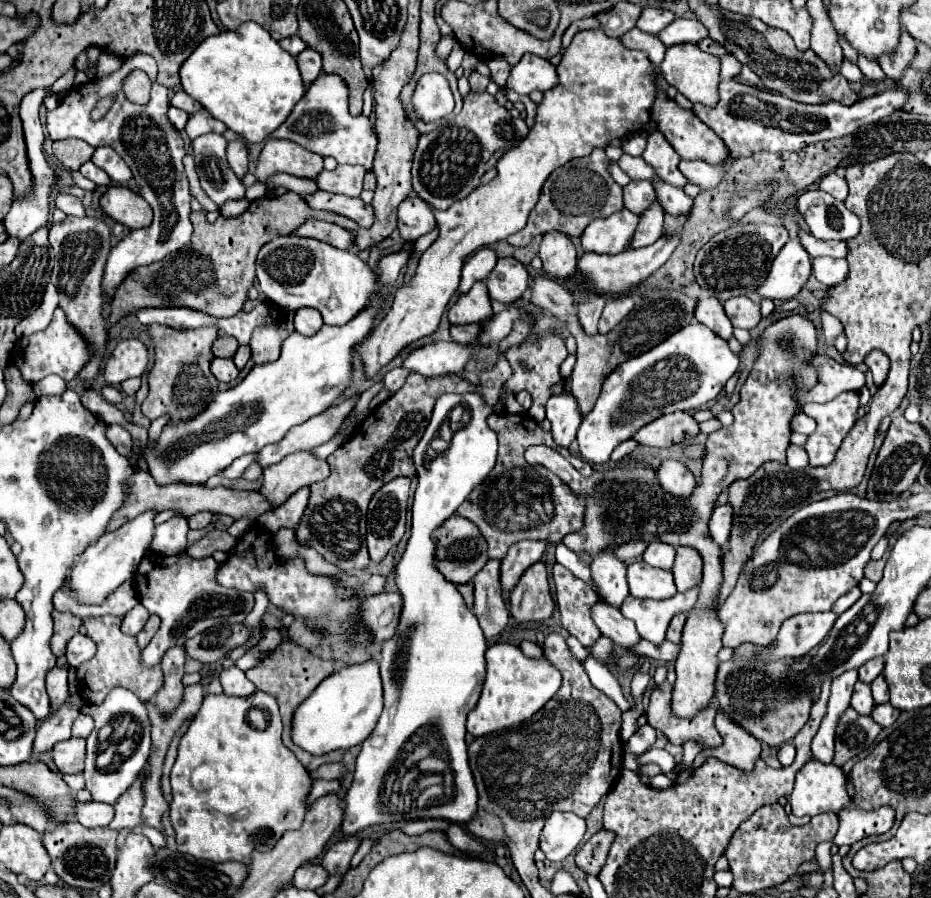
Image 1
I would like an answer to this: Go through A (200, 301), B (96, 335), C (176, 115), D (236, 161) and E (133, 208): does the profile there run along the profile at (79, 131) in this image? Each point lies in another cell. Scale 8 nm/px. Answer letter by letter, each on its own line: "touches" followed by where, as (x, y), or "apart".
A: touches (158, 260)
B: touches (102, 276)
C: touches (171, 122)
D: apart
E: touches (149, 206)

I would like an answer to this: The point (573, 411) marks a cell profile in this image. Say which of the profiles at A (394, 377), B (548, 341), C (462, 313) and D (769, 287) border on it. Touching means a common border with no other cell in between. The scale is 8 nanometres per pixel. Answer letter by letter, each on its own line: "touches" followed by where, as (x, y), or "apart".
A: apart
B: touches (545, 405)
C: apart
D: apart

